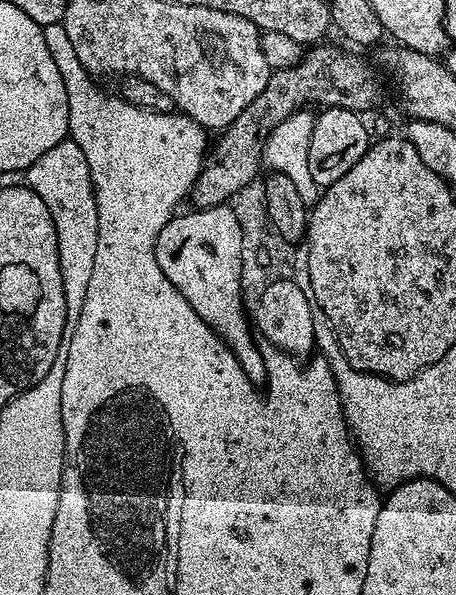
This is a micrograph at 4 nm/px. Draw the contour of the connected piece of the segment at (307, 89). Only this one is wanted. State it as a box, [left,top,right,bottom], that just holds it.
[189,47,383,208]

